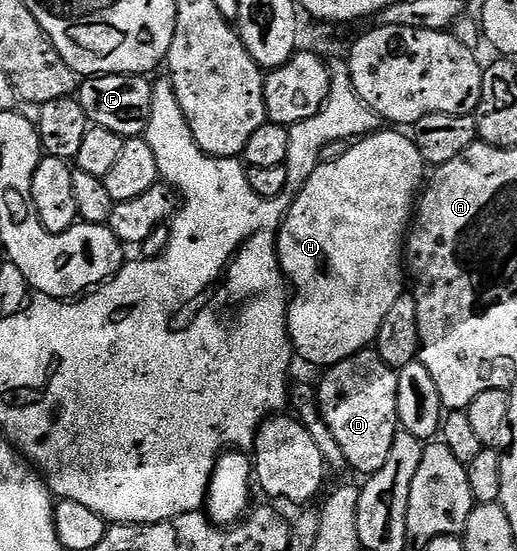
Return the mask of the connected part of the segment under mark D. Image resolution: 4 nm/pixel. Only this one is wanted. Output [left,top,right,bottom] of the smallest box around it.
[316,350,398,477]

